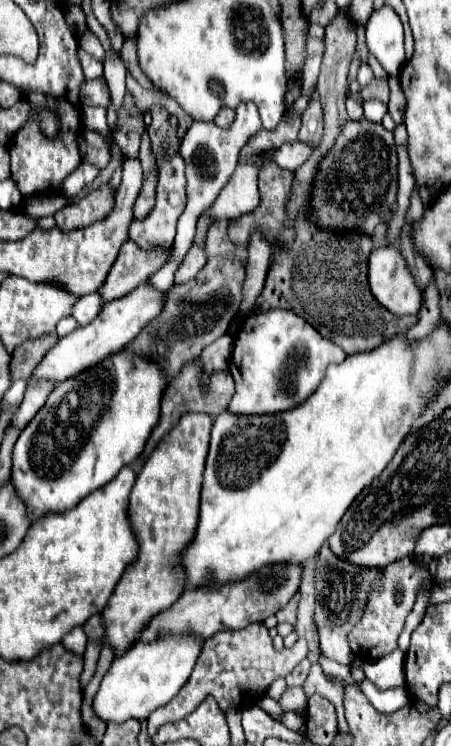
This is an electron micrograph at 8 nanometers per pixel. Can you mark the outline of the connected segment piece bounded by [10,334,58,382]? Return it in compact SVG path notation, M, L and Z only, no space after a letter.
M46 334L36 340L28 340L20 344L10 358L10 378L12 382L18 378L28 378L36 364L44 358L44 354L58 342L56 334Z

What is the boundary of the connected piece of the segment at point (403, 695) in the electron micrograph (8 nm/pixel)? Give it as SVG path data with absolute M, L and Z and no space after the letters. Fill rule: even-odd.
M364 680L360 682L360 688L362 692L366 694L366 698L370 700L370 704L378 710L378 712L384 712L384 714L390 714L406 704L410 704L410 698L408 698L408 690L406 688L390 688L390 690L378 690L372 682Z

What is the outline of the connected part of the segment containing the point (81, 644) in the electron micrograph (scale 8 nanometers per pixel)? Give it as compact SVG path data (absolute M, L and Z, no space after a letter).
M74 628L70 634L66 634L66 638L62 640L62 644L72 650L74 654L82 656L84 654L84 648L86 648L86 634L82 628Z

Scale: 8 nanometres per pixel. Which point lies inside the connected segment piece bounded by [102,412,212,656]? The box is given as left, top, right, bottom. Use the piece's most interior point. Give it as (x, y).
(164, 502)

